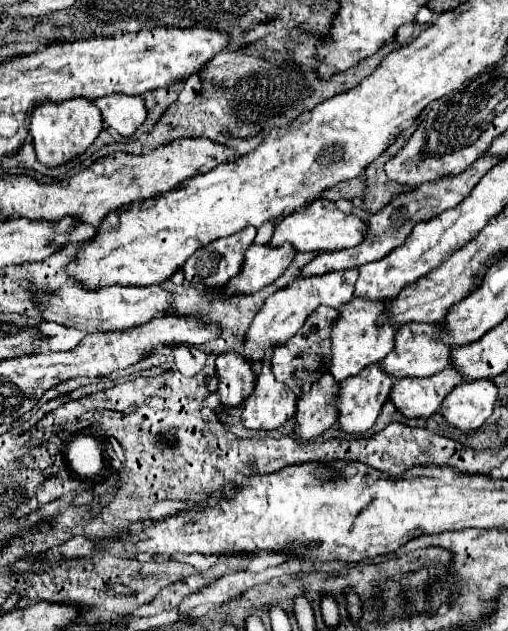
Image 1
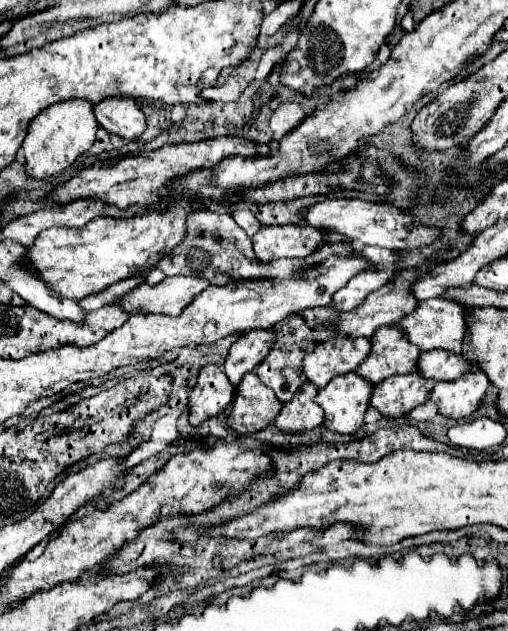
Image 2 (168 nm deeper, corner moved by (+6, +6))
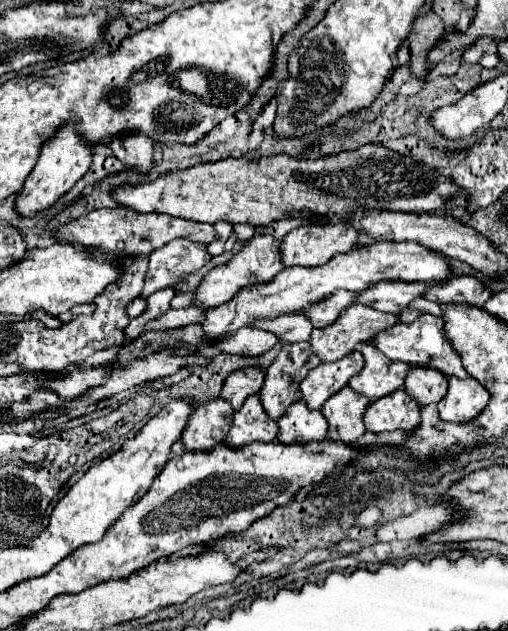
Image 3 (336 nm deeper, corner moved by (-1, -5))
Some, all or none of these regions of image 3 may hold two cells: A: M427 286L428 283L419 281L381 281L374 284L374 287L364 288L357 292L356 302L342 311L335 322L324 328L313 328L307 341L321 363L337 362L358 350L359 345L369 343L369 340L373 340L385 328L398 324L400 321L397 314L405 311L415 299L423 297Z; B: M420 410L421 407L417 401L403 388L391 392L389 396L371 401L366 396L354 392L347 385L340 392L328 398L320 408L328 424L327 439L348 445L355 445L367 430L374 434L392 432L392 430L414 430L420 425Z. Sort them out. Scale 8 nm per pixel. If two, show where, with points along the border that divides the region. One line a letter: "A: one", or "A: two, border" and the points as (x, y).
A: two, border (356, 302), (368, 304), (380, 311), (396, 315)
B: two, border (370, 400), (362, 413), (362, 421), (366, 430)

